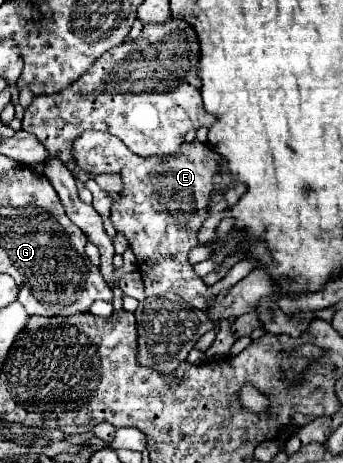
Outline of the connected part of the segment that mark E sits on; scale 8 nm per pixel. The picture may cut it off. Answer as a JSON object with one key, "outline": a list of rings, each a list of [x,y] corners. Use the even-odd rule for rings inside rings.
{"outline":[[[199,139],[183,143],[177,155],[165,159],[141,159],[133,155],[123,167],[121,177],[125,189],[111,207],[111,223],[129,241],[137,257],[137,267],[143,275],[145,295],[177,293],[197,309],[213,305],[209,289],[201,277],[195,275],[187,253],[197,245],[197,231],[207,219],[207,205],[213,195],[213,175],[217,173],[217,153]]]}

